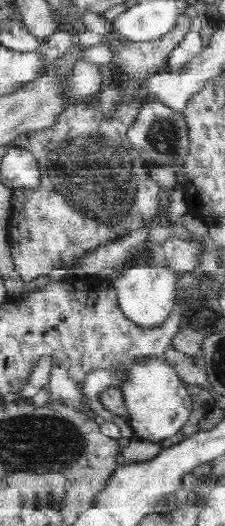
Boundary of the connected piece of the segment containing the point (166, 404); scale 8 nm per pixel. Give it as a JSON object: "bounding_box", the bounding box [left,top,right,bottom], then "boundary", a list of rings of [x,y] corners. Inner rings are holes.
{"bounding_box":[122,356,192,442],"boundary":[[[154,356],[142,364],[130,367],[130,379],[122,383],[128,414],[124,417],[135,435],[145,440],[161,442],[177,435],[192,413],[192,397],[176,369],[163,357]]]}

